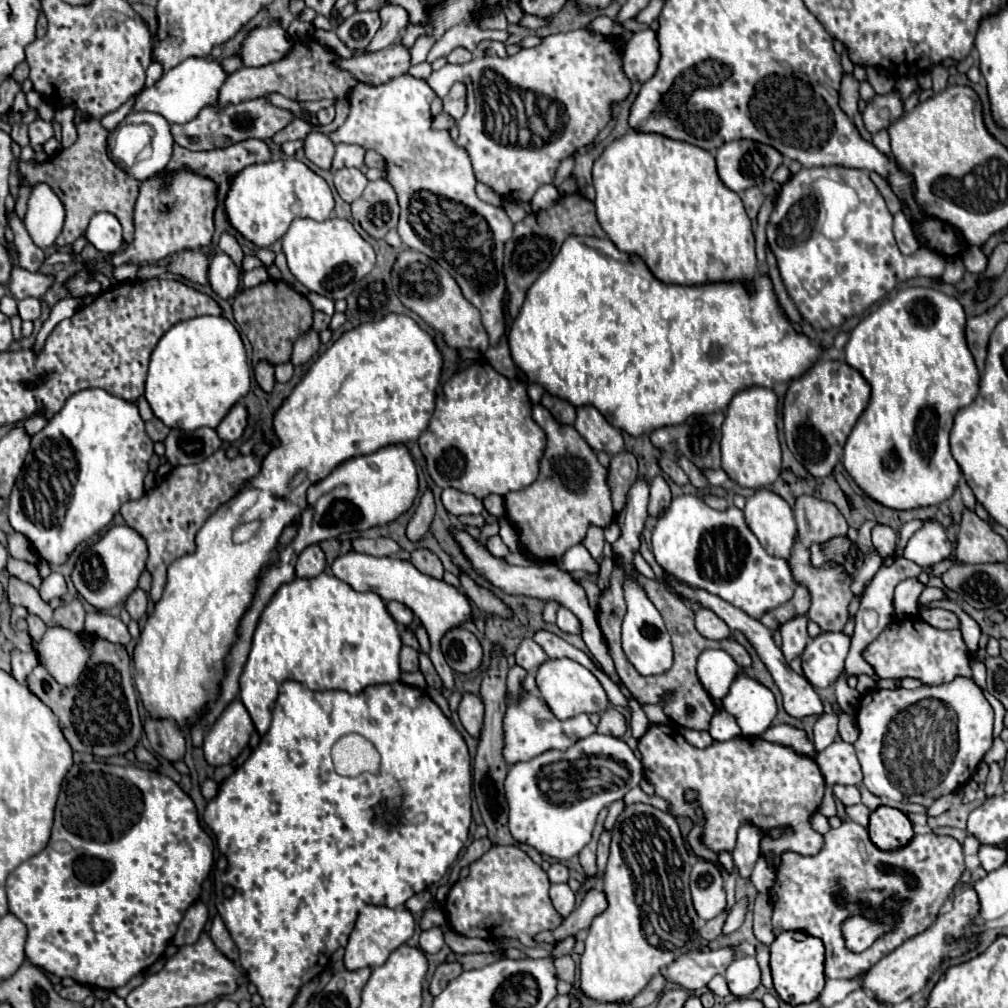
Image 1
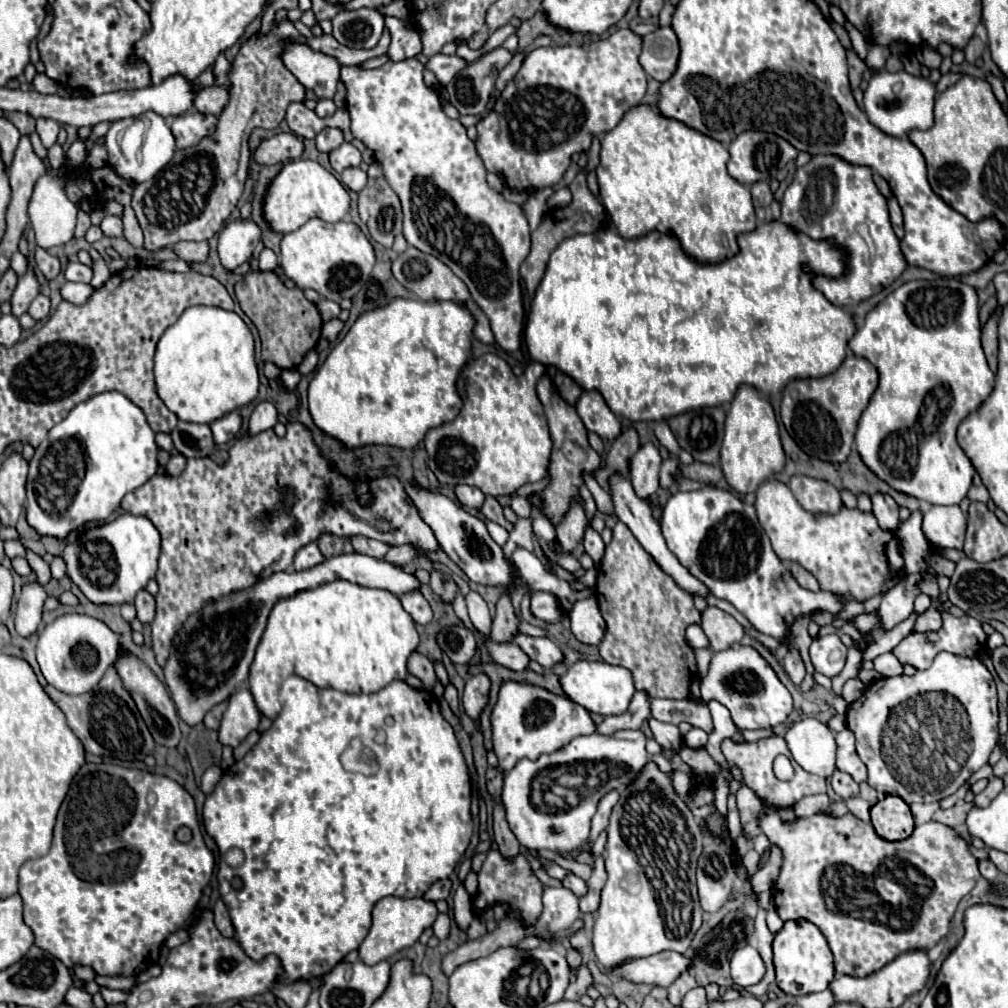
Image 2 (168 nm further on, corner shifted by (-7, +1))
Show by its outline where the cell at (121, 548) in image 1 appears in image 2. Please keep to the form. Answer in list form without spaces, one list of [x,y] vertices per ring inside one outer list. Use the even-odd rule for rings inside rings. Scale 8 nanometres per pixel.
[[[123,513],[115,521],[89,529],[81,539],[71,541],[63,551],[63,559],[71,581],[91,603],[123,605],[133,603],[135,595],[147,587],[151,577],[155,577],[157,557],[161,551],[159,543],[159,531],[147,517]]]

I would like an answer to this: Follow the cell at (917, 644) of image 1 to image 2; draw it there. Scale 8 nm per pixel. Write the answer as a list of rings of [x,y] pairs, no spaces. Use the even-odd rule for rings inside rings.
[[[943,613],[943,627],[939,631],[927,631],[927,633],[911,633],[911,637],[905,637],[895,649],[893,655],[903,663],[903,665],[913,665],[915,669],[929,669],[937,653],[947,651],[959,657],[975,657],[981,653],[983,645],[987,641],[987,635],[981,627],[981,623],[973,617],[955,617],[951,613]]]

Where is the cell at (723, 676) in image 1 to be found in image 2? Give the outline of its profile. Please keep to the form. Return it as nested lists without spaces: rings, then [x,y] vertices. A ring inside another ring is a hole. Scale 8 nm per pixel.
[[[699,625],[687,627],[687,643],[695,649],[709,649],[709,639],[705,637],[705,633]]]

